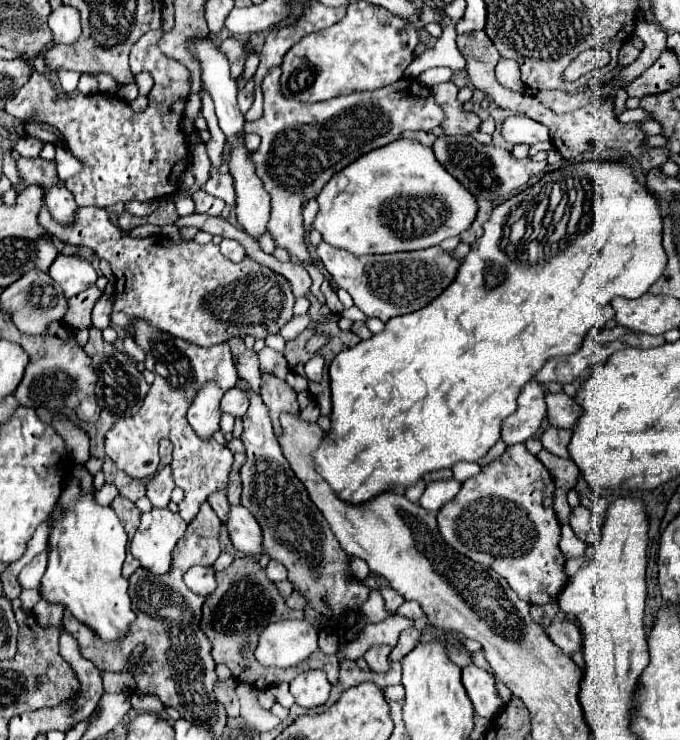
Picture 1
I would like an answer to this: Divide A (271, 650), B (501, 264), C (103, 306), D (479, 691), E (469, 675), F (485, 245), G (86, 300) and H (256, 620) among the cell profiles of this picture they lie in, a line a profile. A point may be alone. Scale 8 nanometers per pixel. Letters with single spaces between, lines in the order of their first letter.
A
B F
C
D E
G
H

